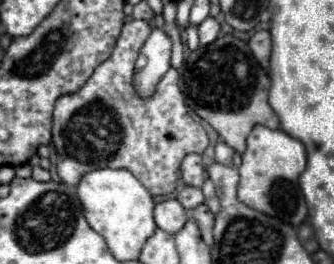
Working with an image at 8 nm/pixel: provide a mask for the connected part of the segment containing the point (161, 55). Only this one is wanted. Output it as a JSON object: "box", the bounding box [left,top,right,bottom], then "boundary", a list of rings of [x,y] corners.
{"box":[133,29,171,97],"boundary":[[[153,29],[149,39],[139,51],[139,59],[135,63],[135,79],[133,87],[139,97],[151,97],[157,89],[161,77],[169,71],[171,59],[171,41],[163,29]]]}

